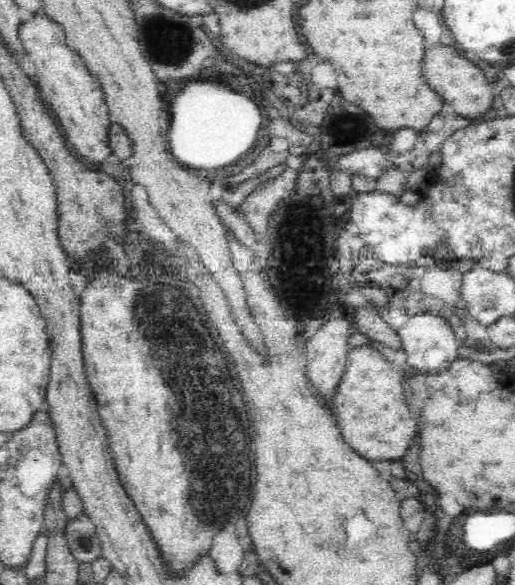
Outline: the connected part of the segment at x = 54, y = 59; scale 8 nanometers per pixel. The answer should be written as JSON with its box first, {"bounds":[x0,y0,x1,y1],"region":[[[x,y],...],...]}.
{"bounds":[19,16,113,166],"region":[[[35,16],[31,22],[19,26],[23,49],[32,60],[37,73],[37,84],[44,102],[51,107],[65,138],[75,146],[77,155],[101,166],[113,155],[109,145],[109,126],[113,120],[108,111],[103,93],[95,79],[78,57],[66,44],[63,28],[51,22],[48,17]]]}

